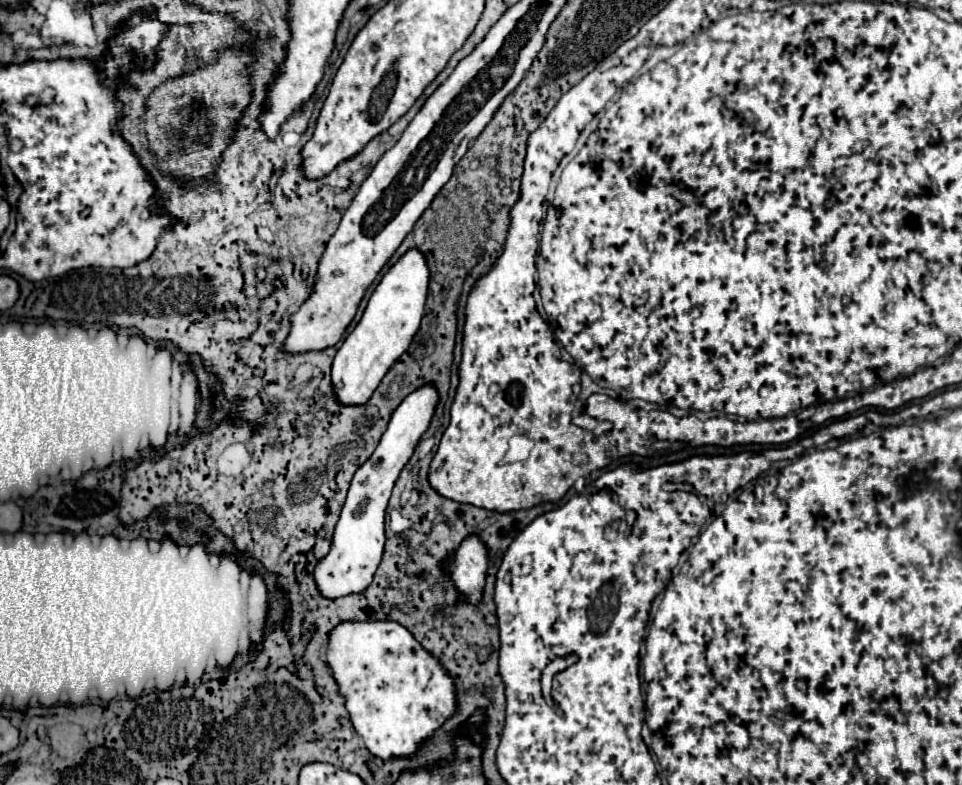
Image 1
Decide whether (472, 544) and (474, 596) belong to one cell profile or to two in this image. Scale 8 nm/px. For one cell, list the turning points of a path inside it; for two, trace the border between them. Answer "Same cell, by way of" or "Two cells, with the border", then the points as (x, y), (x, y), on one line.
Same cell, by way of (467, 561)

